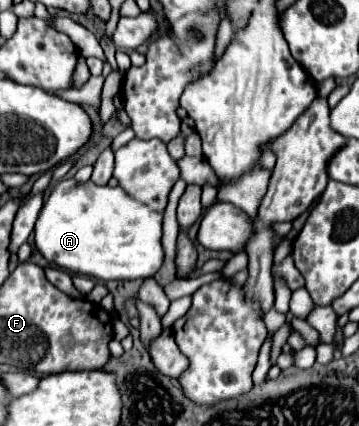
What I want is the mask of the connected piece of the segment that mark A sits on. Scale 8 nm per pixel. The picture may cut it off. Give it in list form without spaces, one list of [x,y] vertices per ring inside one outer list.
[[[73,178],[55,184],[35,222],[35,248],[47,262],[97,280],[155,276],[163,264],[163,216],[127,196],[119,186],[95,186]]]

